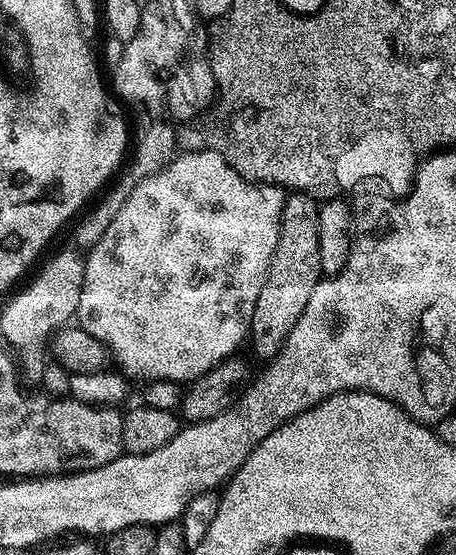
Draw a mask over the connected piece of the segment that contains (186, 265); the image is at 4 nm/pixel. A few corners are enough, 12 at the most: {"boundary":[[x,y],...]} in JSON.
{"boundary":[[218,152],[143,178],[76,323],[192,382],[250,335],[286,189]]}

